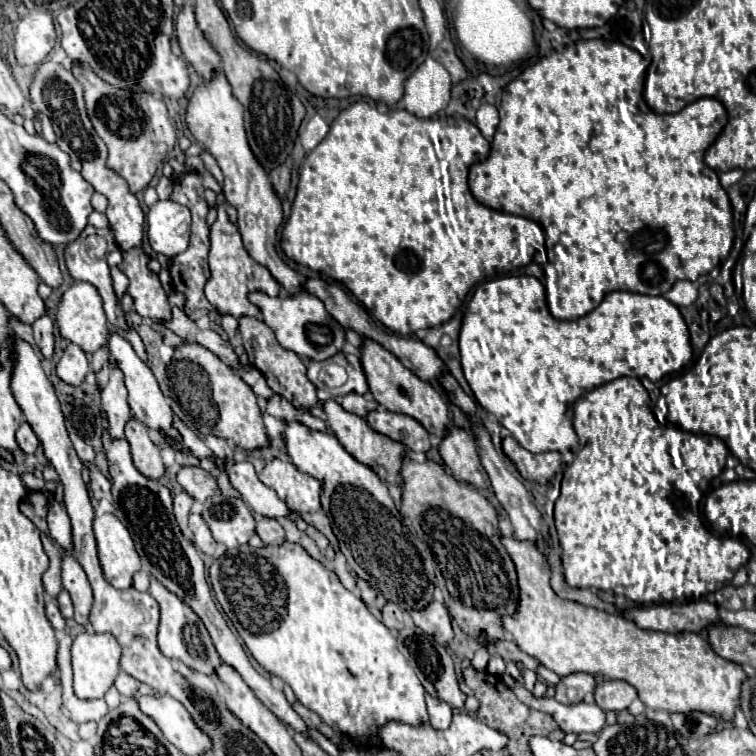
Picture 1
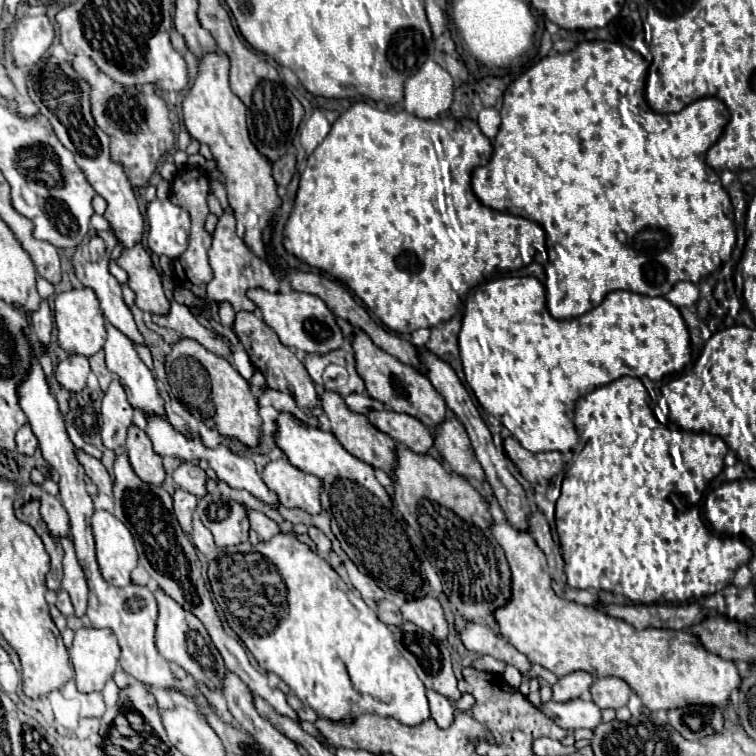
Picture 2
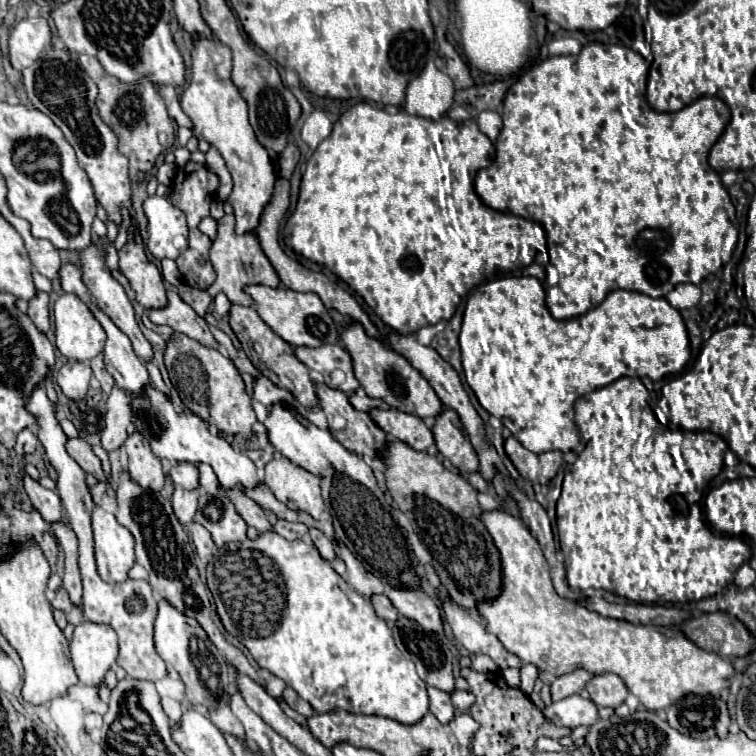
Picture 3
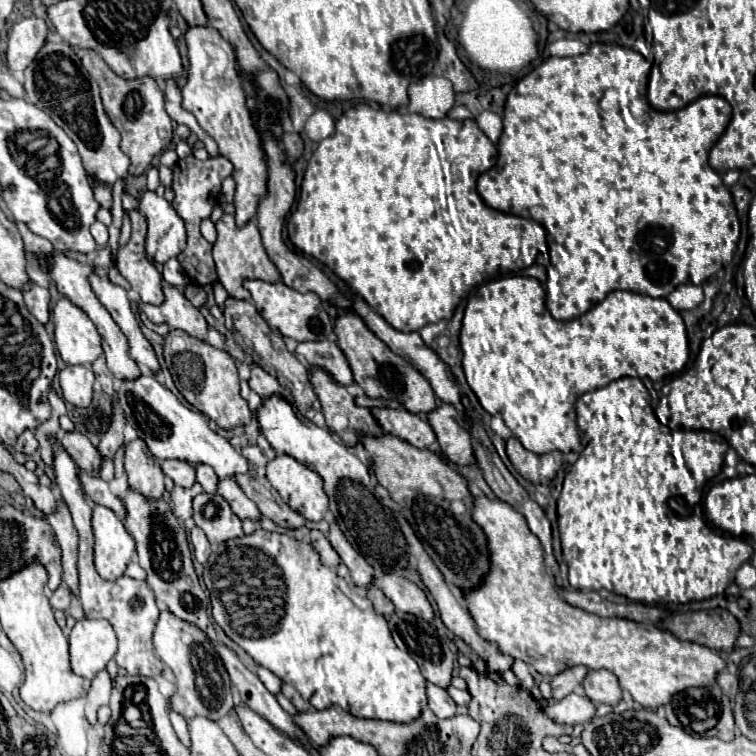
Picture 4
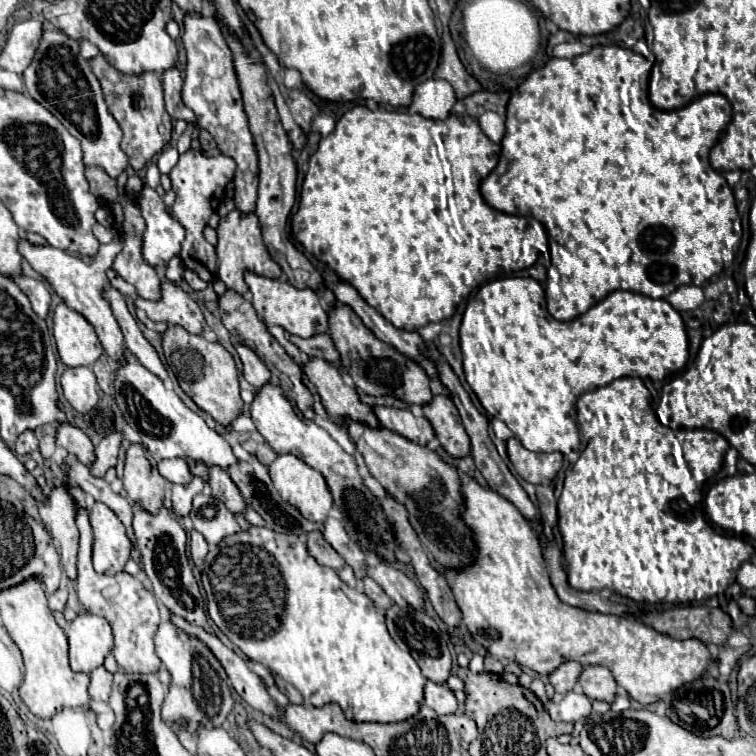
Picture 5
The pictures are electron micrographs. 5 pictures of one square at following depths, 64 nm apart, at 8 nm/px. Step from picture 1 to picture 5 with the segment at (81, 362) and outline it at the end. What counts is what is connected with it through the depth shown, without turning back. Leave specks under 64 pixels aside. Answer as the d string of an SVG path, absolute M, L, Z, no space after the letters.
M66 368L62 378L60 378L60 384L62 384L62 392L64 392L64 398L72 404L72 408L76 412L90 412L96 402L98 402L98 384L96 384L96 376L90 368Z

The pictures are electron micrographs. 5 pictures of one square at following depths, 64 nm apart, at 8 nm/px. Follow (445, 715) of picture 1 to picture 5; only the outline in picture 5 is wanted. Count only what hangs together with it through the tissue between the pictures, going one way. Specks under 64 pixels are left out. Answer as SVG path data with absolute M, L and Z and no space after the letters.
M430 680L424 688L424 704L430 706L436 714L454 714L458 708L458 702L450 688L444 684L434 684Z

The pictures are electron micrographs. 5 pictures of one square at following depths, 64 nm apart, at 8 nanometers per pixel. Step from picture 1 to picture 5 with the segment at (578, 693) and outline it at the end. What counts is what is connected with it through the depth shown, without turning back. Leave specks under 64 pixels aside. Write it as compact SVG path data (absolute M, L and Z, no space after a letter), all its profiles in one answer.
M564 662L548 678L550 678L550 684L554 686L554 690L558 694L566 694L566 692L570 692L574 688L574 684L578 682L582 670L584 670L584 666L578 664L578 662Z

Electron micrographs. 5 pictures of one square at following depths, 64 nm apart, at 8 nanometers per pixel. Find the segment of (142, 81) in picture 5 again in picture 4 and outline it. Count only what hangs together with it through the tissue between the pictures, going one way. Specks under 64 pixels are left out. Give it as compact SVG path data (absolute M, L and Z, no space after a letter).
M88 56L82 60L84 68L88 70L88 74L98 82L100 86L100 96L102 96L102 104L106 110L106 116L110 118L110 122L116 126L116 130L122 136L120 142L120 150L130 158L130 174L132 176L142 176L150 164L152 158L160 152L164 152L168 148L168 144L172 142L172 120L164 110L164 94L158 88L156 80L150 76L138 78L138 80L124 80L120 76L116 76L100 56Z

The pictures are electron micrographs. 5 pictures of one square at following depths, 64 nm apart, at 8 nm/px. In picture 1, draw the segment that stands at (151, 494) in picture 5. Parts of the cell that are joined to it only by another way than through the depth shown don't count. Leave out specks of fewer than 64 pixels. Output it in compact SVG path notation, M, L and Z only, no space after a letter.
M130 418L124 432L126 440L132 446L132 458L136 468L148 478L164 476L164 462L160 458L160 448L152 442L146 426L136 418Z

